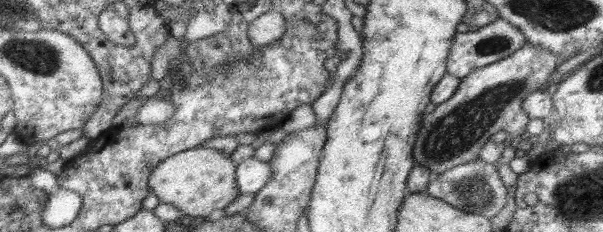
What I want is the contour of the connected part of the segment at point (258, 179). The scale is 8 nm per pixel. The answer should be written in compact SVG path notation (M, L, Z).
M254 156L243 159L236 165L235 182L239 194L255 194L269 179L269 162L260 161Z

